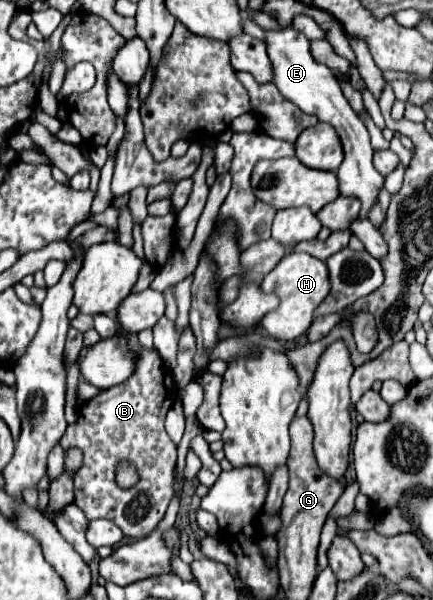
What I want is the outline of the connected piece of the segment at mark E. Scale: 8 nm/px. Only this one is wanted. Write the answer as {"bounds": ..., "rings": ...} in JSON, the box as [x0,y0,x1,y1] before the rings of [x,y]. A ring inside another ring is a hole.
{"bounds":[263,26,385,220],"rings":[[[285,26],[277,32],[265,30],[263,42],[267,46],[271,70],[275,72],[273,84],[277,84],[279,92],[285,98],[289,98],[291,102],[295,102],[305,114],[315,114],[321,122],[329,122],[337,130],[343,150],[345,150],[345,160],[337,170],[339,190],[341,190],[341,196],[357,198],[361,202],[359,220],[365,220],[379,196],[379,188],[383,188],[383,184],[385,184],[385,178],[373,166],[373,148],[371,148],[369,132],[367,132],[365,124],[353,112],[353,108],[347,104],[347,98],[343,96],[341,86],[339,86],[337,78],[333,76],[331,68],[313,60],[311,44],[301,32],[293,30],[293,26]]]}

